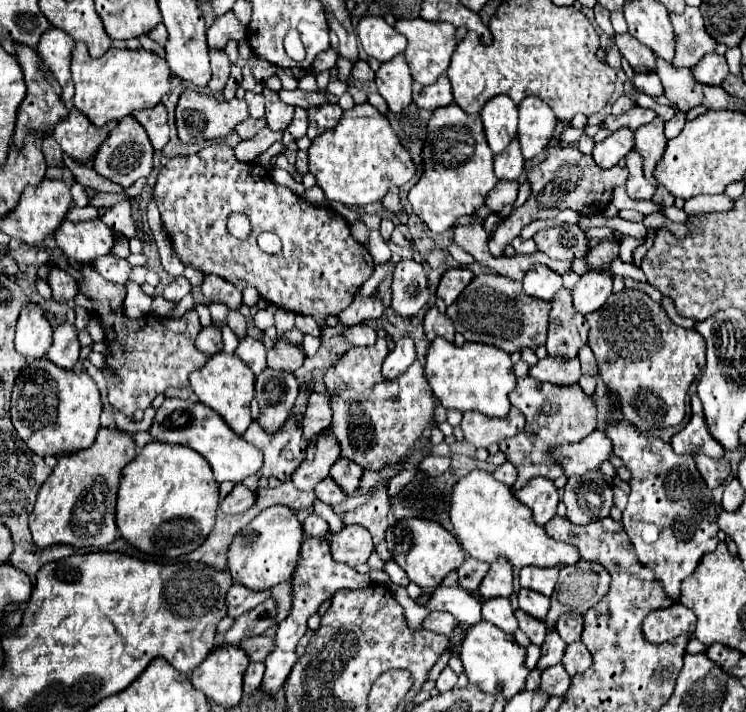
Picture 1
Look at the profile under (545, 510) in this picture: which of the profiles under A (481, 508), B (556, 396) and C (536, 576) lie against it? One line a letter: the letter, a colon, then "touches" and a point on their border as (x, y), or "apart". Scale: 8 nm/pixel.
A: touches (529, 508)
B: touches (531, 479)
C: apart

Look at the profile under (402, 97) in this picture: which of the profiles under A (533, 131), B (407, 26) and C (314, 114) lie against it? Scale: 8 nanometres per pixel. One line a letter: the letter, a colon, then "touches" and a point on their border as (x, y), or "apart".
A: apart
B: touches (408, 67)
C: apart

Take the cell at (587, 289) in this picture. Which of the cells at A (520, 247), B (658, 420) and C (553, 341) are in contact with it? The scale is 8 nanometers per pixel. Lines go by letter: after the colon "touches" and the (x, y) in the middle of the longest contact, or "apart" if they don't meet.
A: apart
B: touches (599, 307)
C: touches (574, 306)

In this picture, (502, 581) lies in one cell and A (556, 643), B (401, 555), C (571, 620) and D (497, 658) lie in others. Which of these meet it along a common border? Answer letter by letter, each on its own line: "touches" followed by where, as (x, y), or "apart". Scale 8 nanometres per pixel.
A: apart
B: apart
C: apart
D: apart

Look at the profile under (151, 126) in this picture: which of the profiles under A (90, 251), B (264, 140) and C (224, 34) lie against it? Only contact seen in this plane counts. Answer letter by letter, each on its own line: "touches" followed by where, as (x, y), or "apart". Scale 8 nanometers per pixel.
A: apart
B: apart
C: apart

